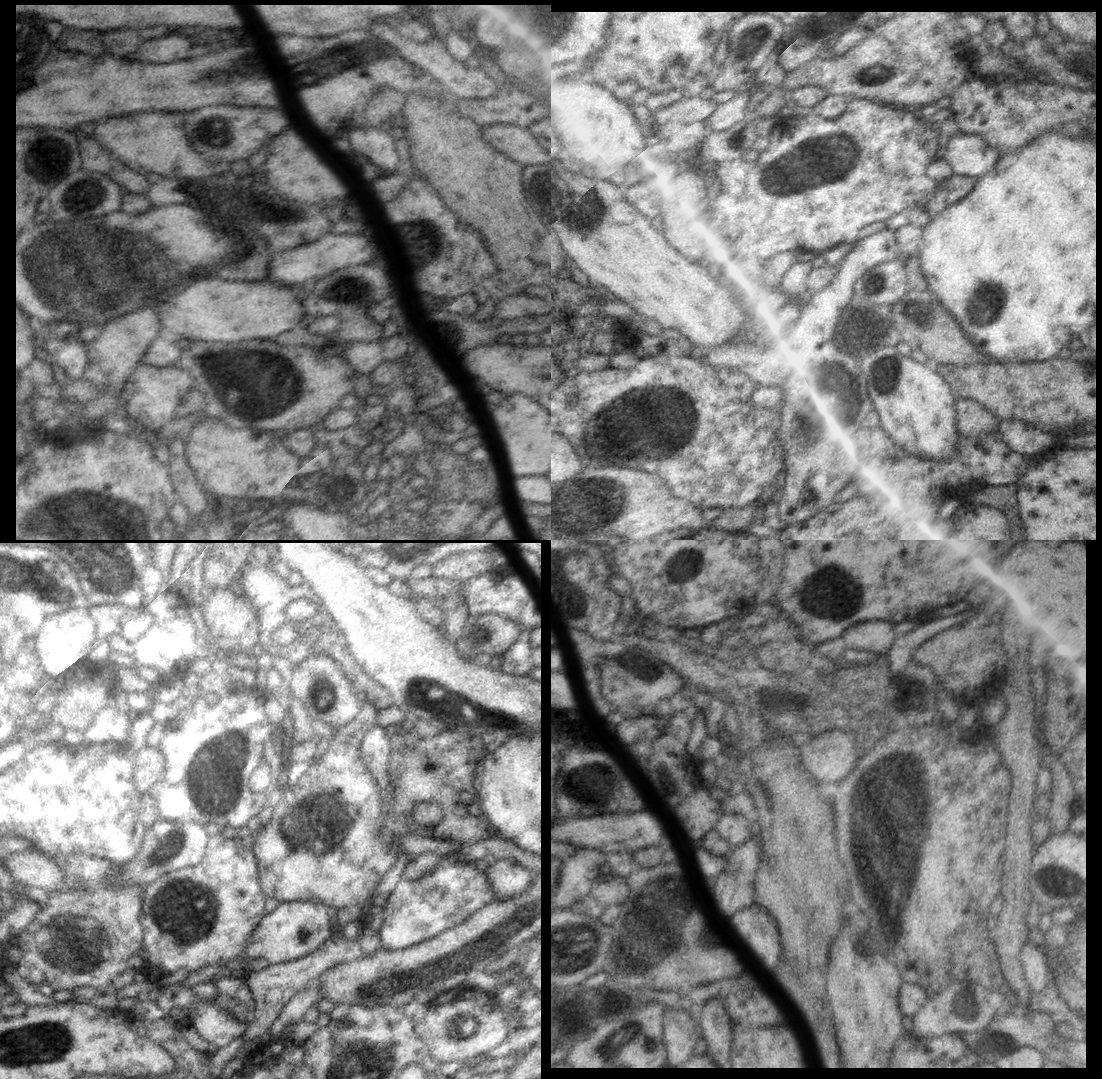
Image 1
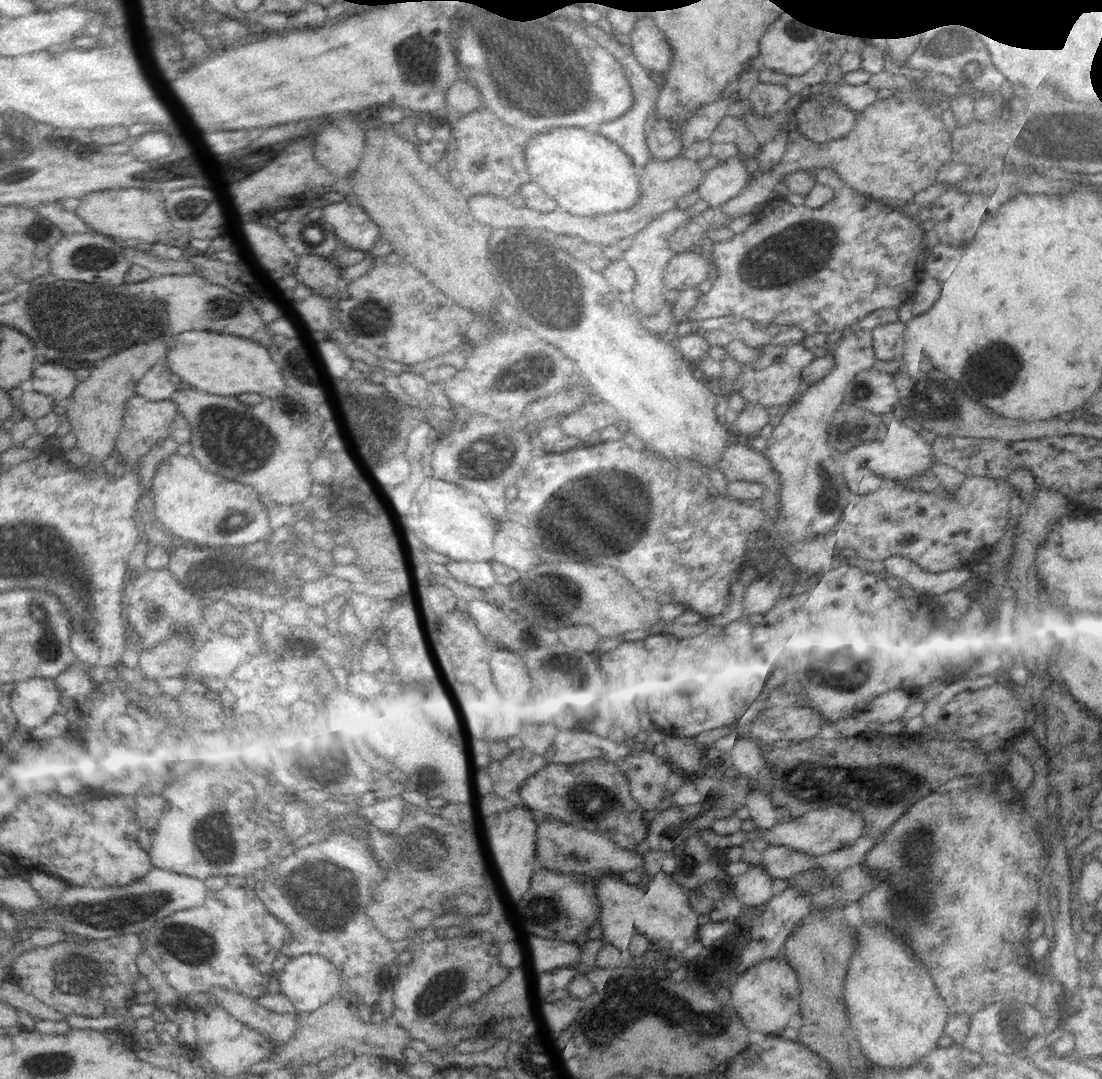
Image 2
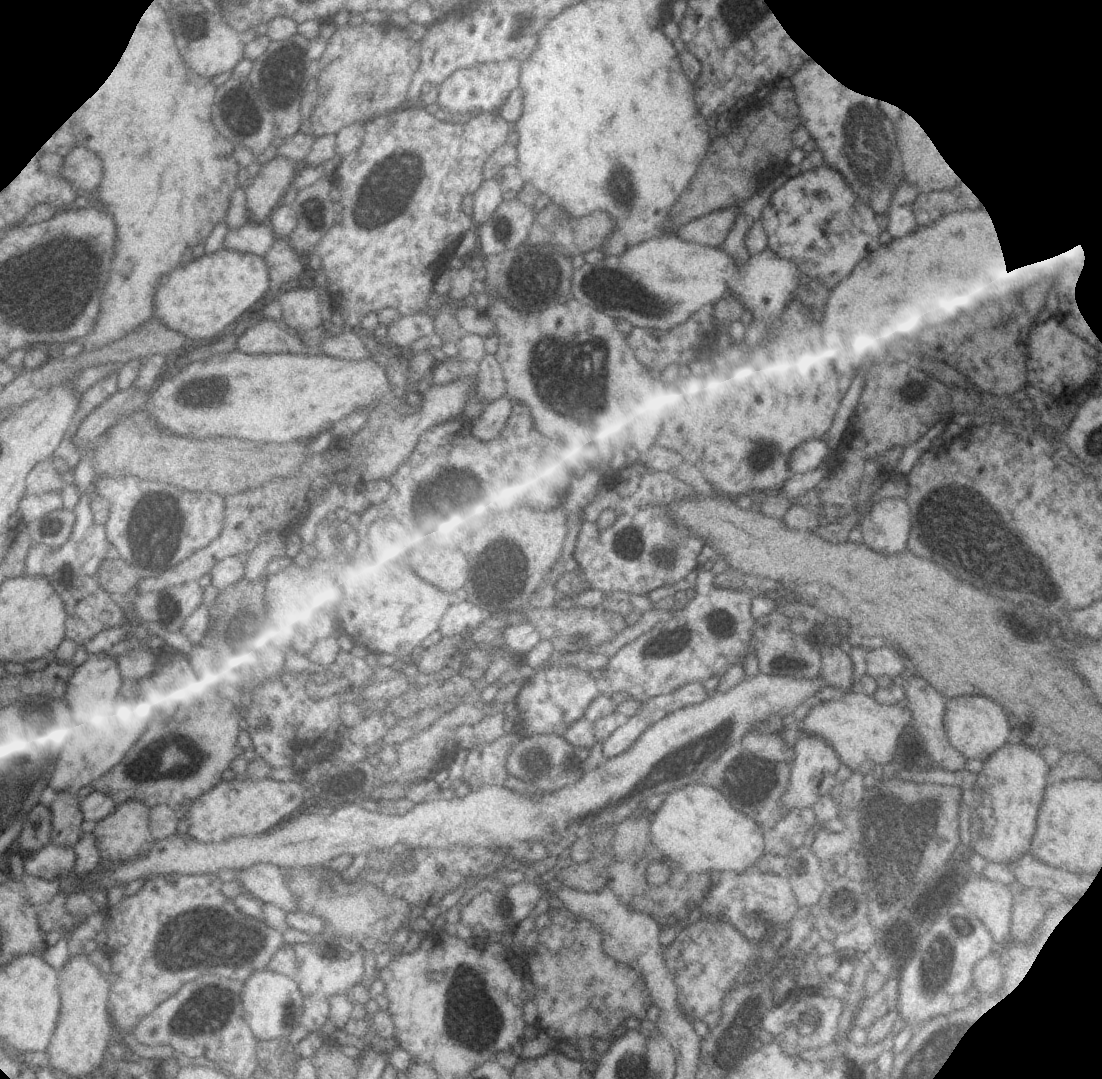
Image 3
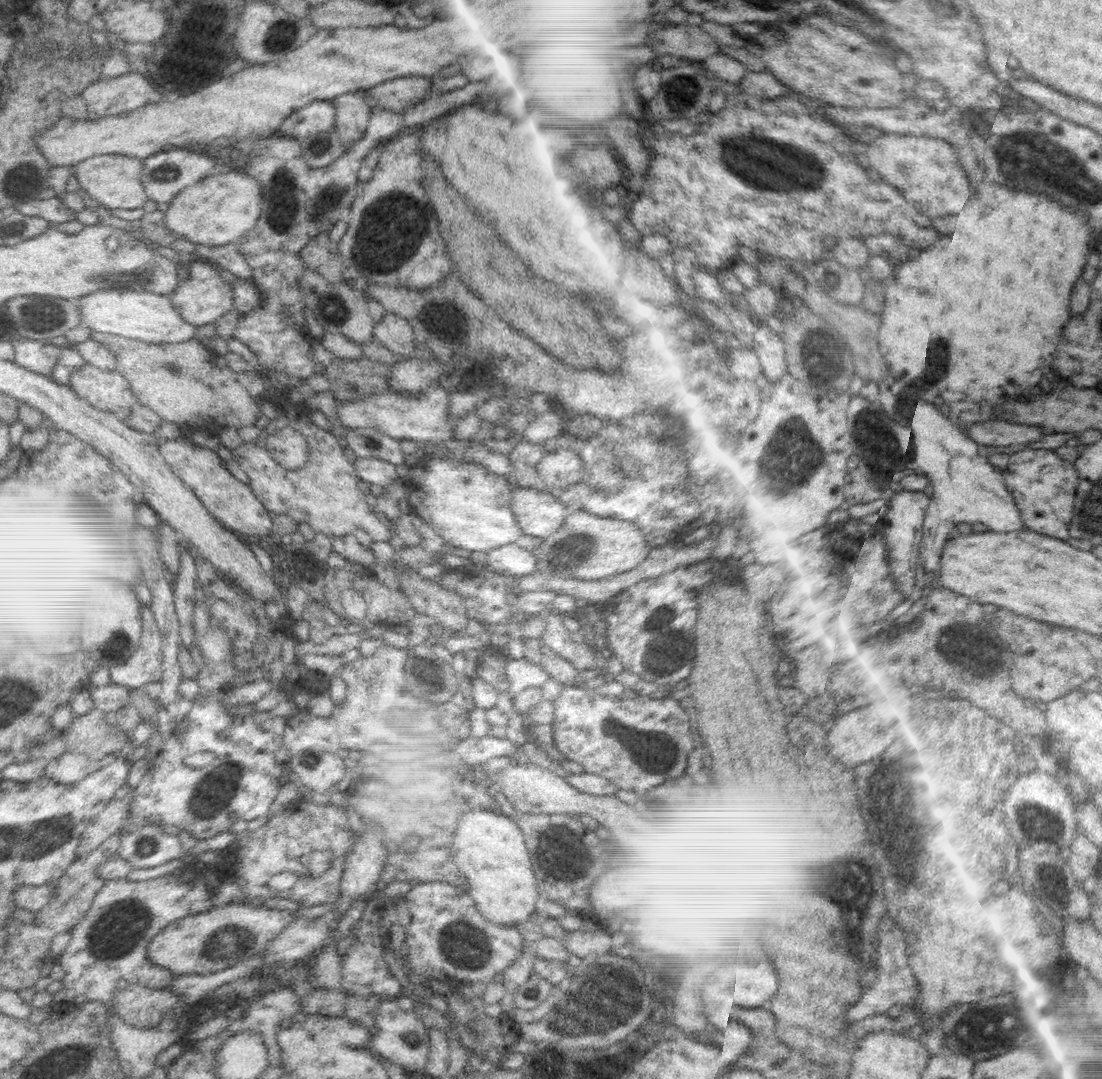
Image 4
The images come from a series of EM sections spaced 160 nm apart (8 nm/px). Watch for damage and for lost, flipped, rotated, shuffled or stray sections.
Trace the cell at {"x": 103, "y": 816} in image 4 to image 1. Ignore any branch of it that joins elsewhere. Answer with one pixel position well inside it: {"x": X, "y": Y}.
{"x": 150, "y": 765}

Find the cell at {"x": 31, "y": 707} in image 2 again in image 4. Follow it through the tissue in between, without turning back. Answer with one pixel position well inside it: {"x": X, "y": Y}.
{"x": 112, "y": 624}

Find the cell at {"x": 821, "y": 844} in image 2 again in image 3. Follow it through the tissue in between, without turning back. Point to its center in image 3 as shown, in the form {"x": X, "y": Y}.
{"x": 886, "y": 528}

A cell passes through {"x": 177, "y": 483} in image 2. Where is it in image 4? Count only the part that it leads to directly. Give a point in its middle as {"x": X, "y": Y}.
{"x": 226, "y": 499}

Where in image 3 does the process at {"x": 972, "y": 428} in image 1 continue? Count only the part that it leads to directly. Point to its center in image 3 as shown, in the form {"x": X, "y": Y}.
{"x": 711, "y": 230}

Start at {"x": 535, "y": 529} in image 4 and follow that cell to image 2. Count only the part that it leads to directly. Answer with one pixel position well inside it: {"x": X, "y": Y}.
{"x": 514, "y": 548}

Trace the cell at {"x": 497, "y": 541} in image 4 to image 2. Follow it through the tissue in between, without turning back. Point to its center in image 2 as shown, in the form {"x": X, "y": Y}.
{"x": 449, "y": 520}

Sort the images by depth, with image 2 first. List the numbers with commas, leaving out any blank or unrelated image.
2, 1, 3, 4

